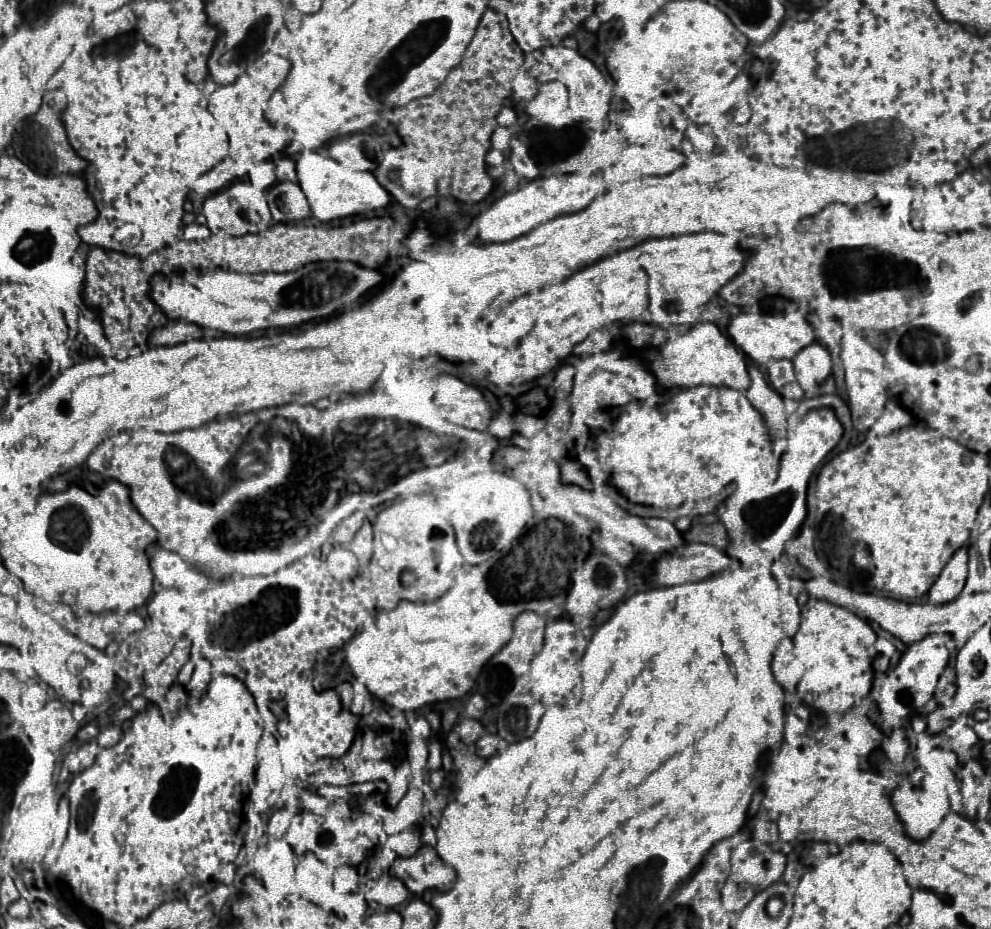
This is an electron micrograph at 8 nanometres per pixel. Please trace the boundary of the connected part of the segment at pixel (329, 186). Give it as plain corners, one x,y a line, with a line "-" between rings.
306,151
296,159
298,185
308,197
311,216
321,224
330,224
357,214
367,214
378,209
385,209
390,204
390,195
376,183
374,173
370,171
352,171
336,163
332,157
318,151

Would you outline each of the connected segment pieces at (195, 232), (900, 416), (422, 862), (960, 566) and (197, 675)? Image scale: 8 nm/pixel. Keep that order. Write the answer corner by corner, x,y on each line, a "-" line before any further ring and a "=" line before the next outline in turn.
190,223
190,225
186,225
186,227
182,229
182,235
184,235
184,239
188,239
188,241
200,241
200,239
210,237
210,231
208,231
206,225
=
890,401
884,409
884,415
876,421
872,431
868,435
888,435
898,429
904,429
912,423
912,417
906,413
906,407
902,403
=
422,845
412,857
398,857
390,873
404,881
412,893
422,893
432,887
448,891
457,877
454,869
448,867
430,845
=
962,547
950,557
950,561
942,567
940,575
932,583
928,591
928,599
932,603
948,603
960,595
968,577
968,547
=
208,661
198,663
196,669
194,669
194,673
192,673
192,677
190,677
190,681
188,681
188,685
186,685
188,693
192,697
200,695
206,689
206,685
210,683
210,679
212,679
212,667
210,667
210,663

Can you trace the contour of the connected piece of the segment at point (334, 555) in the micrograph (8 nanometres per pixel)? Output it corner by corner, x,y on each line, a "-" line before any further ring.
342,545
332,547
332,551
326,557
326,565
328,565
330,573
340,581
346,581
346,579
352,579
358,575
356,555
348,547
342,547

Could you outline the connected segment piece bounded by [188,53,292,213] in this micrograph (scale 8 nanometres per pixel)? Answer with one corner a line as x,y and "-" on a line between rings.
264,53
234,83
220,85
210,95
208,109
210,109
212,117
216,119
216,123
220,123
226,129
228,139
230,139
230,151
228,151
228,157
224,161
220,161
214,169
206,171
204,175
200,175
192,183
192,190
190,190
188,199
195,201
195,209
199,209
199,213
202,211
204,199
210,193
214,193
220,187
244,177
252,165
258,165
260,161
266,161
266,159
274,157
276,153
282,153
286,149
286,145
290,143
292,133
286,131
284,127
270,125
264,117
264,111
262,111
268,97
280,87
280,83
284,83
290,69
292,69
290,59
274,55
274,53

